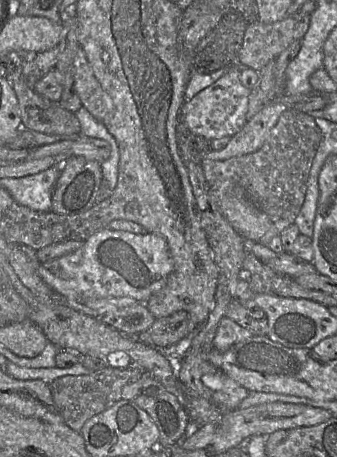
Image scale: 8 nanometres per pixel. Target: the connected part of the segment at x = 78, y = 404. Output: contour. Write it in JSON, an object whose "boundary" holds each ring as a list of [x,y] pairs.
{"boundary":[[[105,367],[87,375],[65,375],[49,383],[52,397],[65,423],[80,432],[87,420],[122,399],[122,389],[130,382],[132,369]]]}

